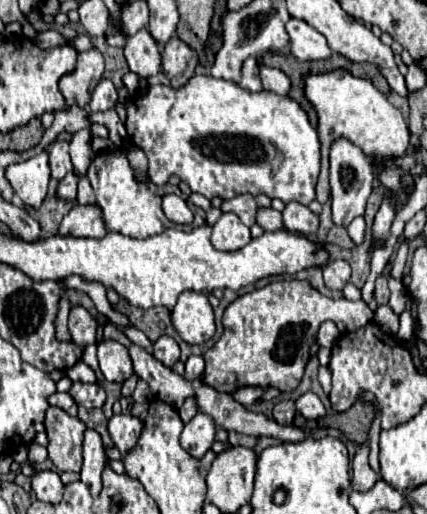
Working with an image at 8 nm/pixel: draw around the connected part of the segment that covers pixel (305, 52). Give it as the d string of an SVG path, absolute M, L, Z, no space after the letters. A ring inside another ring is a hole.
M290 18L286 24L286 32L290 36L290 50L298 60L326 60L332 50L326 42L326 36L320 34L310 24Z

